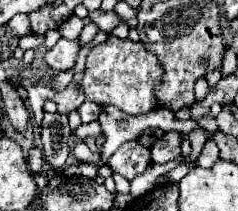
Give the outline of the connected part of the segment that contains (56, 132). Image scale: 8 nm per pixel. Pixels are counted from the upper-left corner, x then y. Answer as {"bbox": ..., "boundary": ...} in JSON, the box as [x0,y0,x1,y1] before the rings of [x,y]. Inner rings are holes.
{"bbox":[42,112,72,170],"boundary":[[[44,112],[42,152],[44,152],[44,162],[48,162],[50,168],[60,170],[64,166],[66,158],[72,152],[72,128],[68,124],[66,114]]]}

